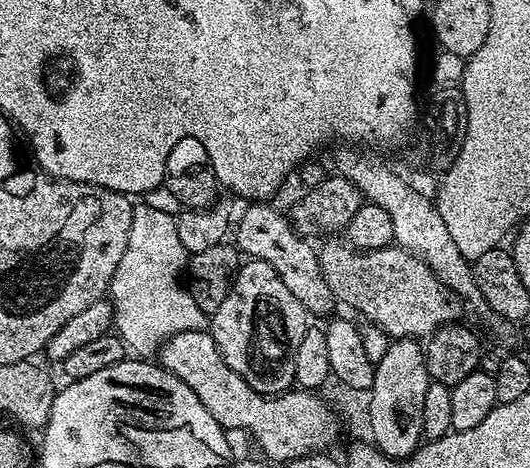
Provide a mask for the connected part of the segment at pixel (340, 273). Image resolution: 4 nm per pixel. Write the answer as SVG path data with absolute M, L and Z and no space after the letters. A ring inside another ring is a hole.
M326 240L318 250L318 259L324 272L324 280L332 288L335 299L346 306L351 306L358 314L366 317L365 321L372 326L378 326L392 340L399 338L425 339L434 333L439 326L449 326L457 323L464 311L462 299L457 298L448 287L432 272L428 264L424 264L414 254L391 244L382 250L356 250L345 241Z

